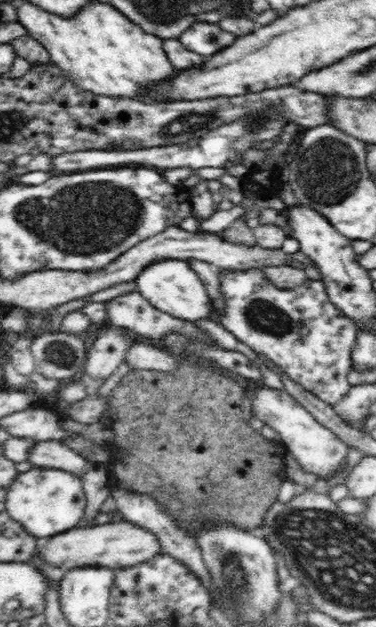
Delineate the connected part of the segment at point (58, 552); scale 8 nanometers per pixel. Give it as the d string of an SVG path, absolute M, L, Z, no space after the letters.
M121 521L94 527L77 527L65 533L51 536L36 546L36 553L40 553L43 561L50 563L53 567L64 568L65 570L87 567L87 565L98 565L99 567L117 570L150 560L160 553L160 543L155 534L149 530L131 522Z

